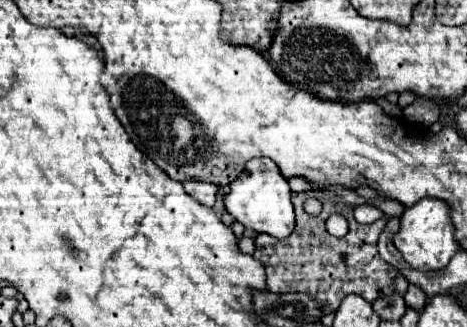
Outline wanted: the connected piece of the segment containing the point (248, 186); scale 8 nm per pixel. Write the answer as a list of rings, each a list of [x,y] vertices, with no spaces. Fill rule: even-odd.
[[[267,157],[249,159],[245,163],[245,169],[229,183],[229,189],[231,191],[225,195],[225,207],[247,229],[253,229],[257,233],[269,233],[277,239],[291,235],[295,227],[291,189],[287,179],[281,175],[279,167],[271,159]]]

